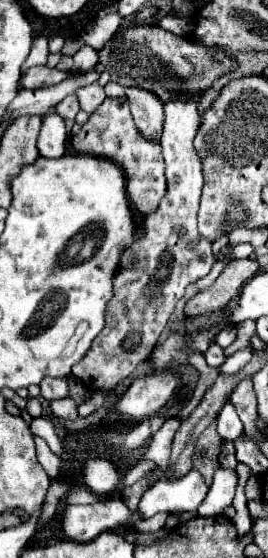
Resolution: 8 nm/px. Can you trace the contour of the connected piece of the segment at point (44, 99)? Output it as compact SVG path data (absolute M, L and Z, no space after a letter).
M90 70L78 78L66 78L56 86L38 88L38 90L22 90L20 92L20 112L22 114L38 114L44 116L46 112L54 112L54 106L68 94L74 94L80 86L98 80L98 72Z

